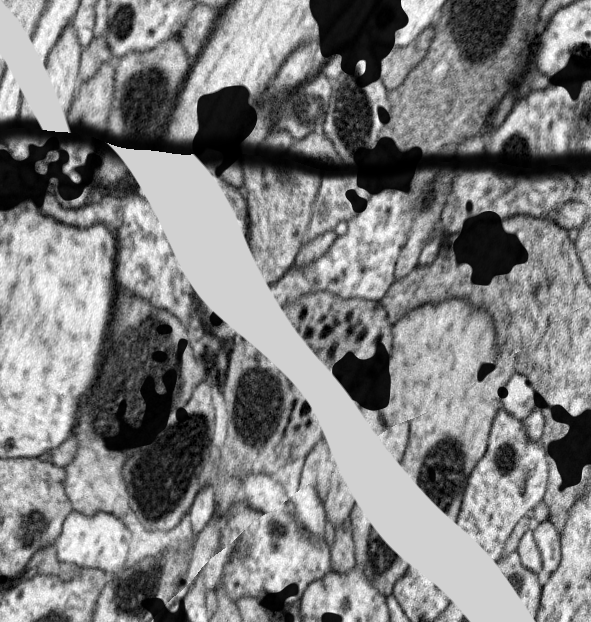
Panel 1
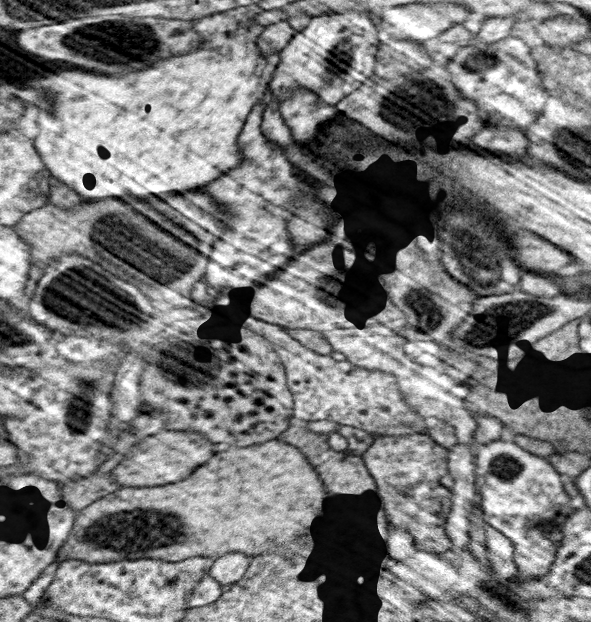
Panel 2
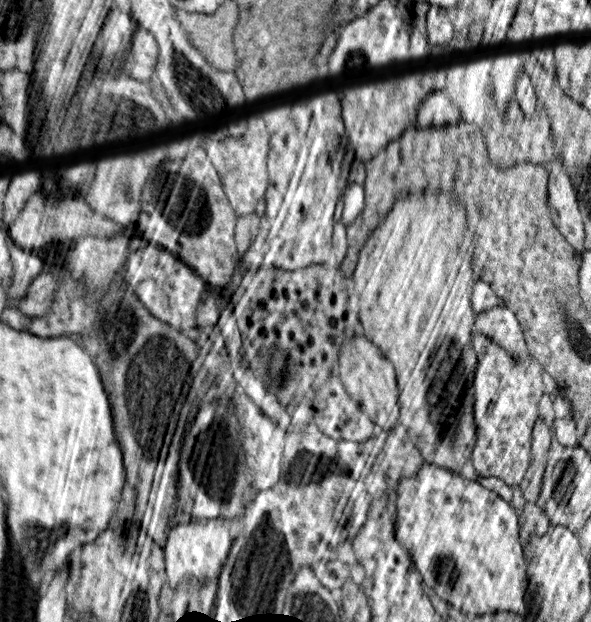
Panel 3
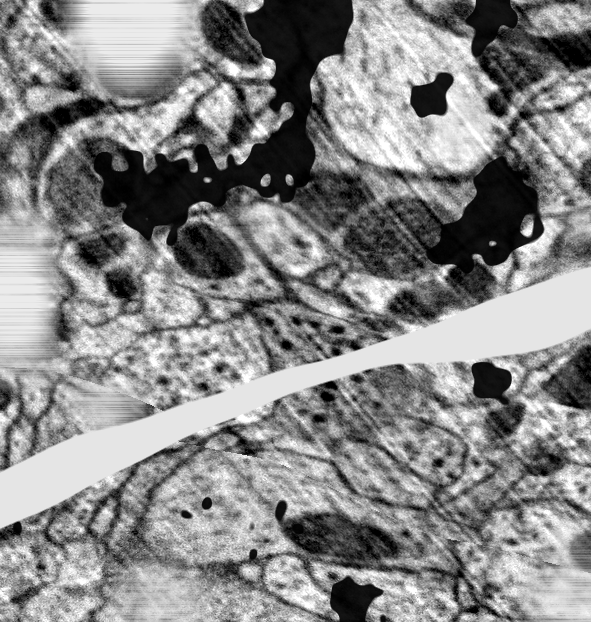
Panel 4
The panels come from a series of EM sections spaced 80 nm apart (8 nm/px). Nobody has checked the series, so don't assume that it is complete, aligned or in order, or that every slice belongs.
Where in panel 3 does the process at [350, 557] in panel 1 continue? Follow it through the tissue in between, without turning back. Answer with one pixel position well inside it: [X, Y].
[401, 459]

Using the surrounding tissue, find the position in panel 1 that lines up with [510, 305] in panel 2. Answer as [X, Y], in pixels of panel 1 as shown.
[340, 95]

